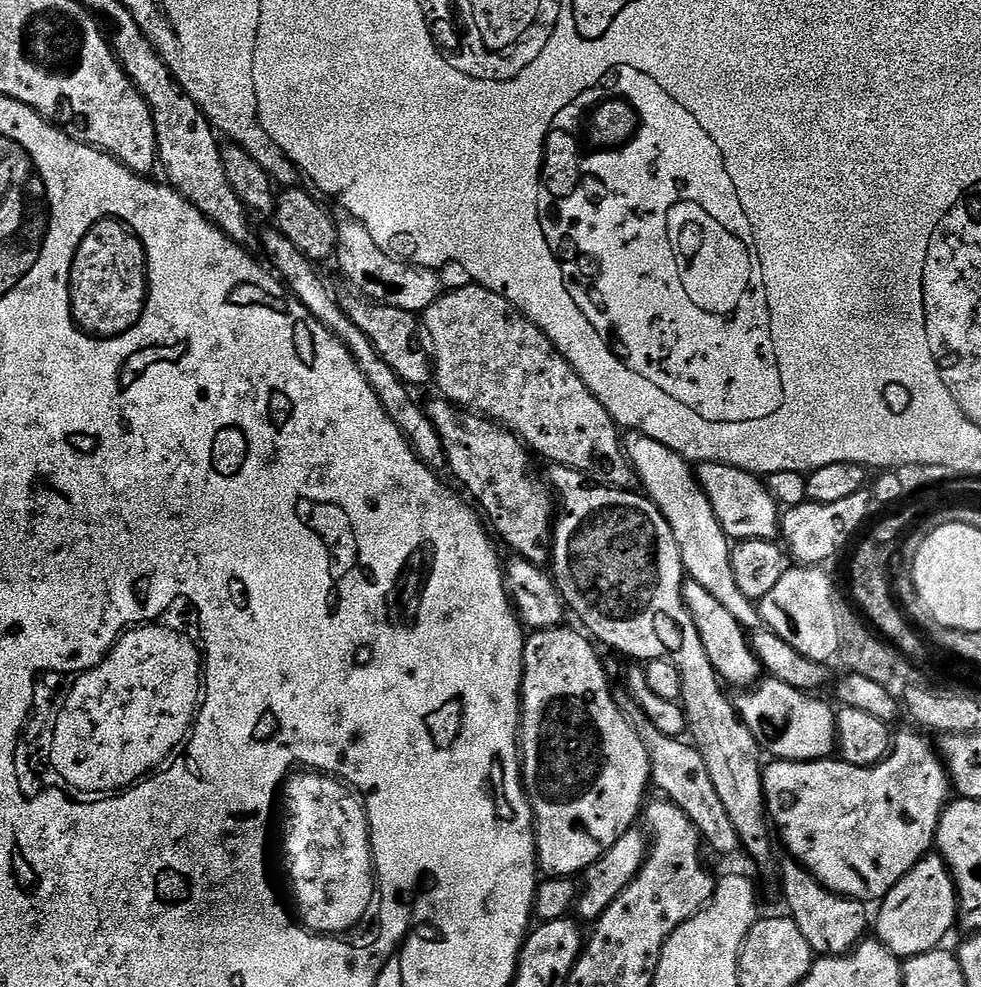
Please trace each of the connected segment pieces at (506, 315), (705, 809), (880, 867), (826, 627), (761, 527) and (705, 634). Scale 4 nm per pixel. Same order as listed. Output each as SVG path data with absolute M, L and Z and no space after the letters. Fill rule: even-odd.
M469 282L461 288L454 289L453 292L445 292L434 301L434 303L422 313L422 328L432 339L432 344L436 347L436 356L434 352L434 384L440 387L439 395L445 400L451 400L453 404L460 408L467 408L469 412L477 413L487 419L495 420L497 424L503 424L509 432L516 433L525 445L533 453L545 456L548 462L552 464L561 464L567 468L578 470L586 474L589 480L596 481L597 484L607 484L610 488L635 489L638 484L636 469L632 466L632 461L628 459L628 453L625 449L622 439L621 429L618 427L612 415L594 398L594 394L582 382L582 378L570 366L567 358L560 355L560 352L552 343L550 338L534 322L530 322L521 314L516 307L512 305L511 300L502 298L502 294L494 294L494 290L486 290L480 284Z
M633 712L631 722L636 727L637 734L644 739L652 758L652 781L655 787L660 787L664 791L661 793L695 822L701 837L707 845L709 842L714 851L721 852L724 856L739 853L740 839L734 830L734 822L730 822L730 814L726 814L726 806L722 806L722 798L718 798L714 778L710 778L710 770L706 770L706 758L702 758L700 749L687 739L662 734L652 725L645 712Z
M897 731L891 753L873 768L847 764L843 758L806 762L773 759L772 764L765 767L764 802L771 823L778 829L779 839L780 836L784 839L791 857L800 867L807 868L830 891L852 900L883 901L888 891L933 851L940 819L950 803L950 775L933 741L931 744L927 735L916 732Z
M820 566L790 567L778 586L758 601L758 614L764 618L763 623L768 629L774 634L778 634L778 638L782 638L790 646L794 646L794 650L798 650L798 654L819 664L831 665L832 659L839 652L841 655L842 649L845 647L844 624L842 619L840 620L840 608L836 605L836 584L824 571L825 569Z
M704 463L697 467L697 480L710 498L711 506L718 515L719 524L729 539L736 542L747 540L772 540L782 526L782 510L767 485L755 473L722 463Z
M692 581L684 585L684 602L695 618L699 636L706 646L707 656L716 672L727 685L738 686L737 688L753 687L763 675L763 665L750 645L750 638L741 621L732 614L708 590Z

